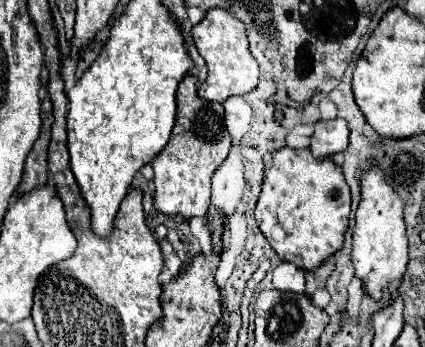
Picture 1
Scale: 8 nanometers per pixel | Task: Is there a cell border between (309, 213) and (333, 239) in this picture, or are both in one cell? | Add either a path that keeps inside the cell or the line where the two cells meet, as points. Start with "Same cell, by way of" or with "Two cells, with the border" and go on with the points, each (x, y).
Same cell, by way of (318, 228)

